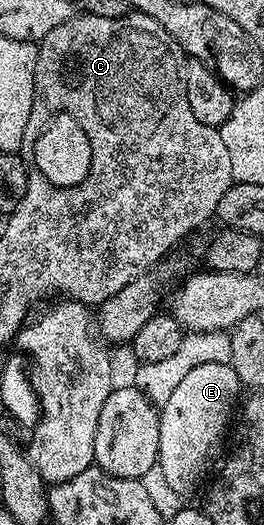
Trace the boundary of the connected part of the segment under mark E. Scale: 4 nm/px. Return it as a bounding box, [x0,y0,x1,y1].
[158,362,242,494]

